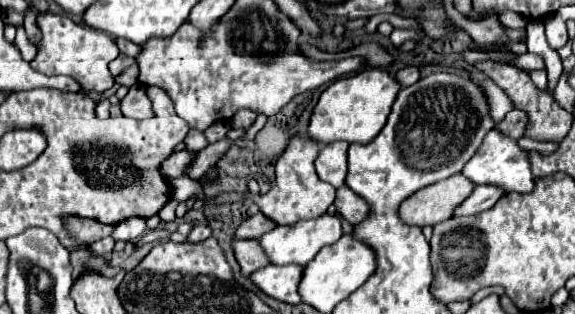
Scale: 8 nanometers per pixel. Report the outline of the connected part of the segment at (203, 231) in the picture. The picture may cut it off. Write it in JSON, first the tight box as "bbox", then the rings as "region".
{"bbox":[189,224,211,242],"region":[[[197,224],[195,228],[193,228],[193,232],[189,234],[189,242],[203,242],[203,240],[207,240],[207,238],[211,238],[211,228],[209,226],[205,226],[205,224]]]}

